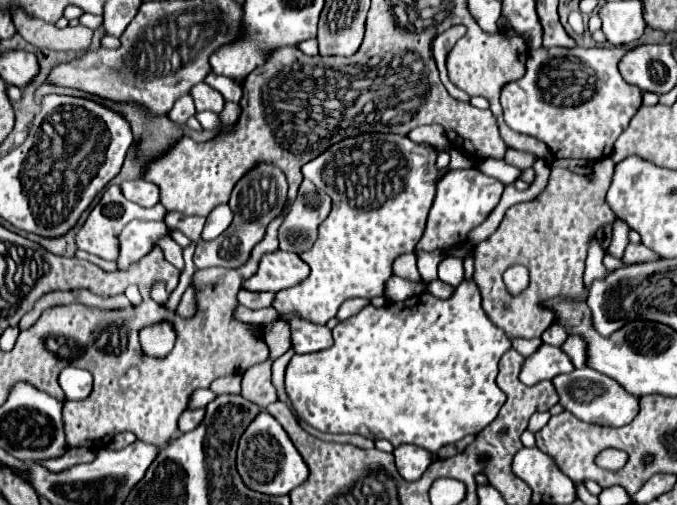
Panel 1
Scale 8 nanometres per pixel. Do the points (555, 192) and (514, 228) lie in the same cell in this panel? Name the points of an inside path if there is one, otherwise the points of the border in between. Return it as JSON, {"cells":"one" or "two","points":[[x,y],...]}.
{"cells":"one","points":[[541,217]]}

